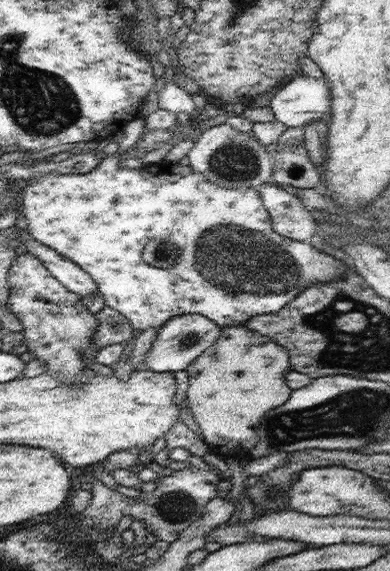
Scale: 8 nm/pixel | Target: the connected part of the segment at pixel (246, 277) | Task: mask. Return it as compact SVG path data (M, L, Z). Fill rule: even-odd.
M120 152L110 154L101 160L97 168L87 174L57 174L47 173L40 178L26 180L21 188L20 211L28 223L26 233L41 244L57 250L62 256L72 260L90 274L91 279L97 284L97 289L103 294L105 304L123 314L130 324L139 333L147 328L160 328L170 318L183 314L196 313L208 317L221 328L244 324L248 319L259 314L275 313L288 302L294 300L303 290L311 284L335 281L344 276L348 261L340 261L330 254L324 253L309 242L284 239L284 236L273 230L269 212L264 208L260 193L255 188L224 188L212 184L208 179L190 166L180 166L178 163L167 163L128 169L122 167Z

